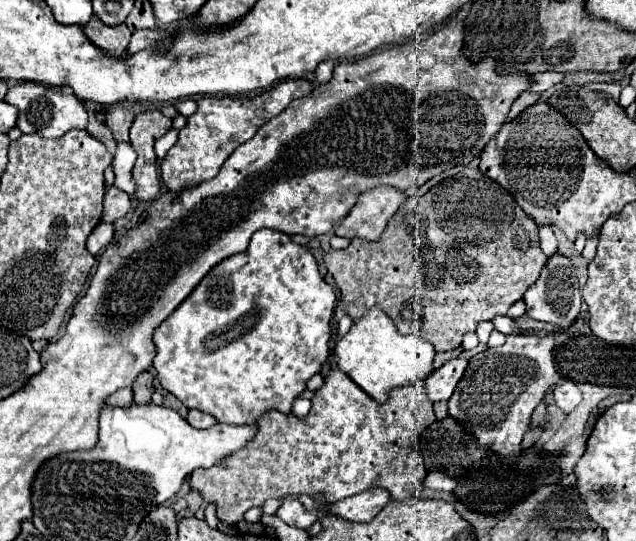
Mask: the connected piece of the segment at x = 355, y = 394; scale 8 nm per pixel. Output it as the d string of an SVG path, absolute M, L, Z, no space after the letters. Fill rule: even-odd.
M329 358L329 364L331 372L325 376L321 390L313 394L313 406L305 418L269 410L257 420L255 438L249 440L237 454L231 454L217 466L201 468L191 474L191 486L203 494L203 500L217 504L219 520L235 524L243 520L243 514L249 508L263 506L265 500L281 498L285 494L315 496L325 492L329 502L337 502L371 486L389 490L393 500L405 500L409 496L417 496L423 490L427 470L423 466L423 458L411 450L411 444L435 420L433 404L425 394L425 380L393 388L389 400L385 404L377 404L337 366L333 358Z

